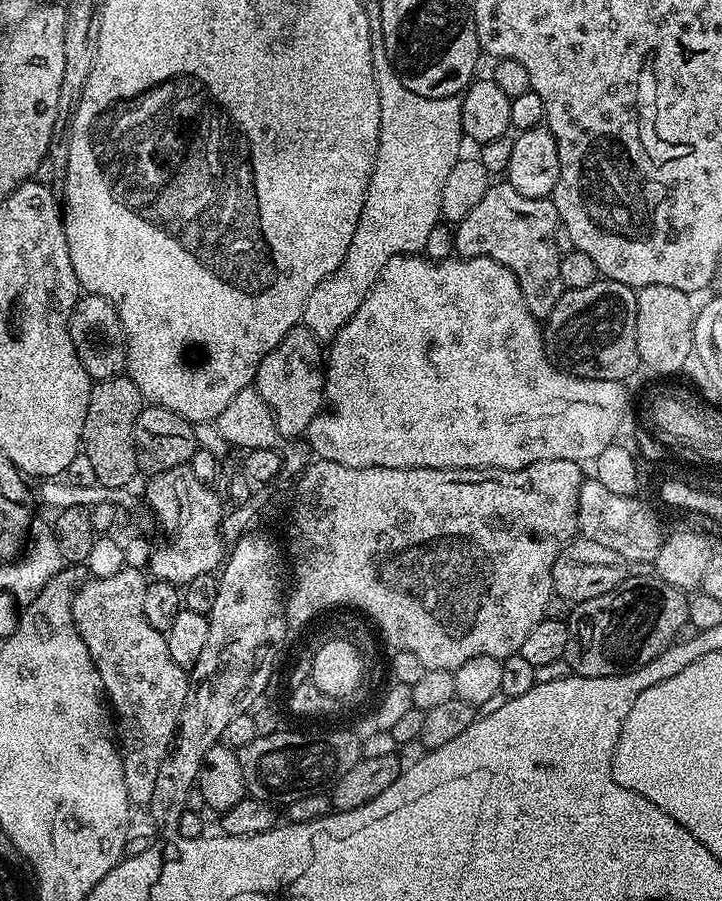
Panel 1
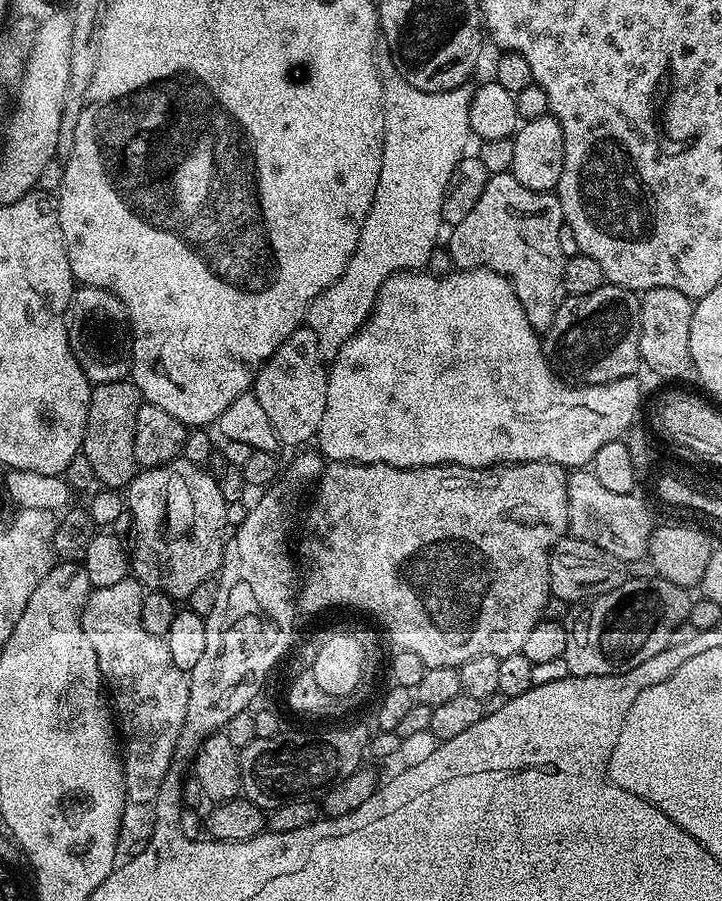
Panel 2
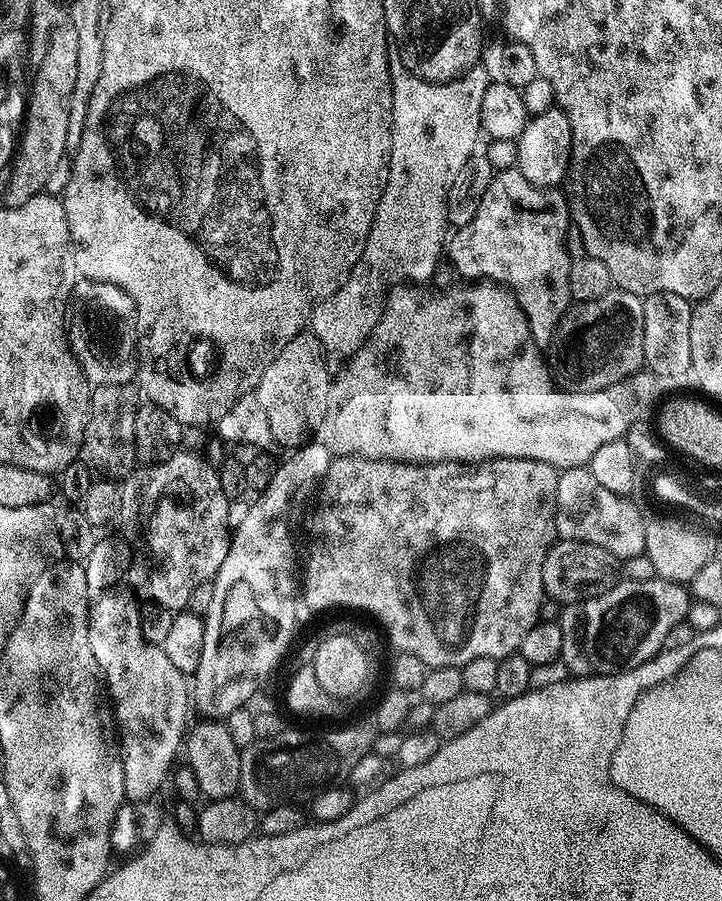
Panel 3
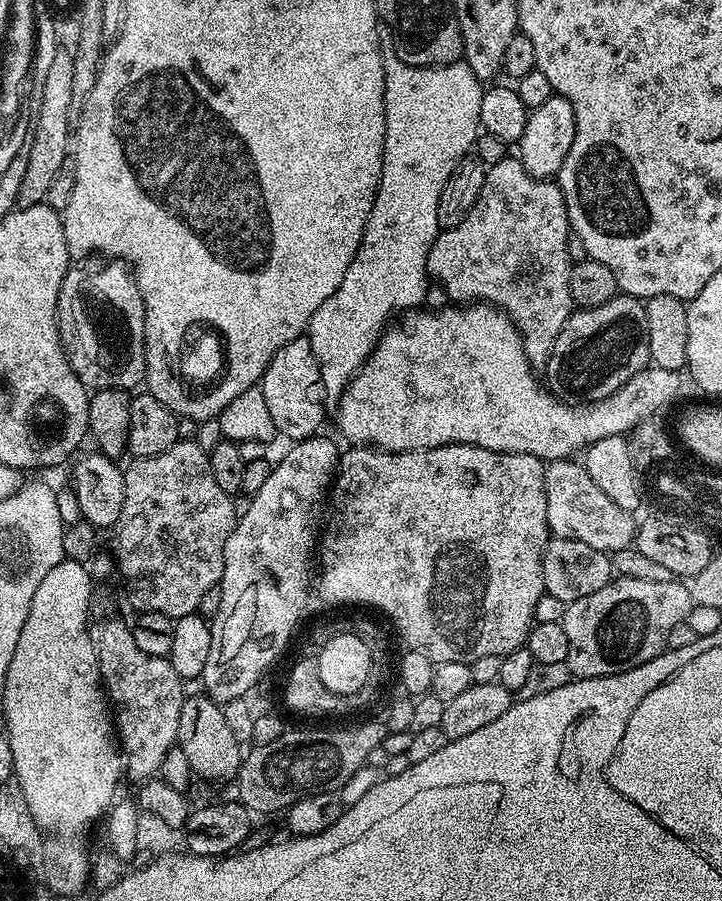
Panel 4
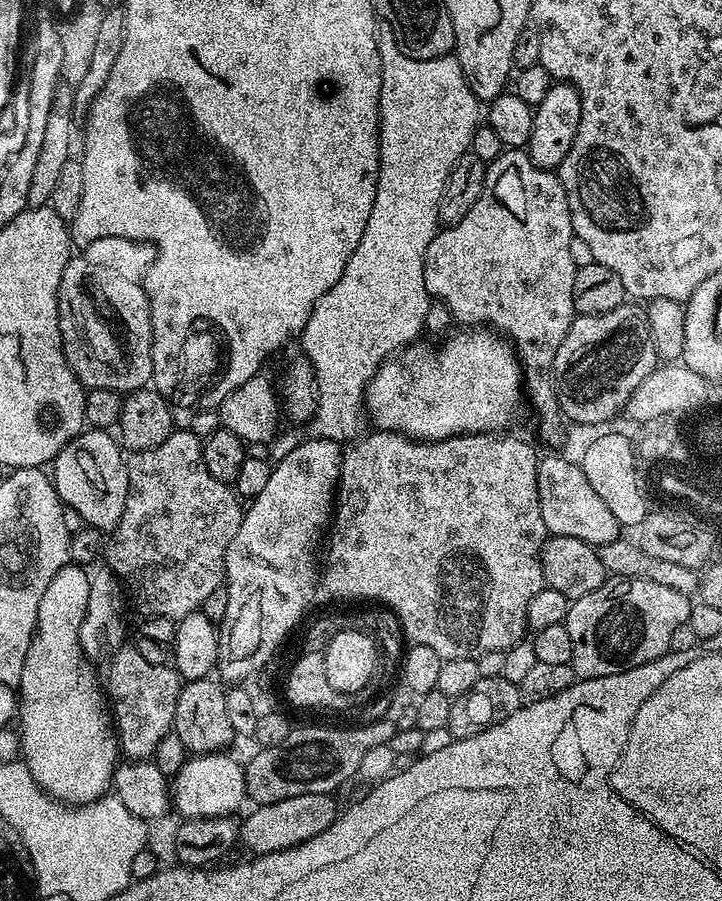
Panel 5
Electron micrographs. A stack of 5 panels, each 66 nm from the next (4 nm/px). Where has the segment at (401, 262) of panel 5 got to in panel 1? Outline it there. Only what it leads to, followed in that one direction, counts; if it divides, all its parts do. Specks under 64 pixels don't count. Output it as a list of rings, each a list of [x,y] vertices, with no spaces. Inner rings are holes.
[[[379,34],[372,37],[372,61],[380,91],[380,141],[362,218],[358,218],[358,230],[354,230],[354,238],[350,238],[346,258],[342,258],[334,274],[314,286],[314,294],[306,298],[304,307],[303,327],[309,328],[321,342],[331,342],[338,330],[354,318],[354,310],[362,306],[390,258],[423,253],[430,230],[442,220],[440,207],[446,174],[450,174],[462,156],[461,97],[422,98],[406,90]]]

